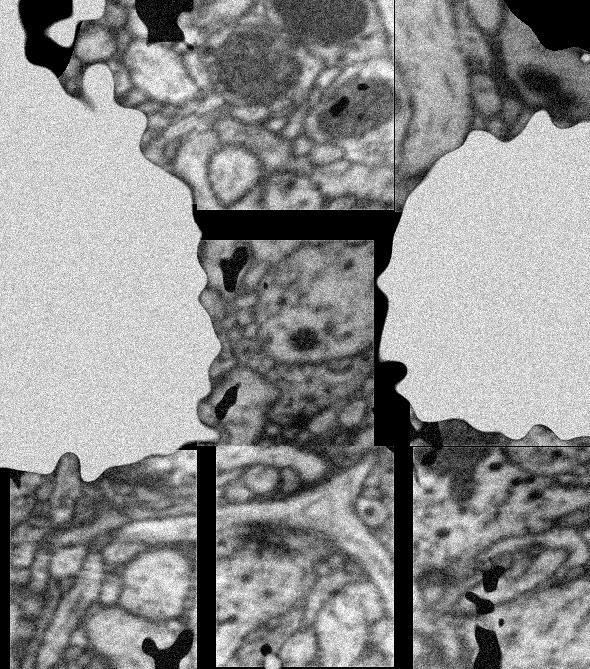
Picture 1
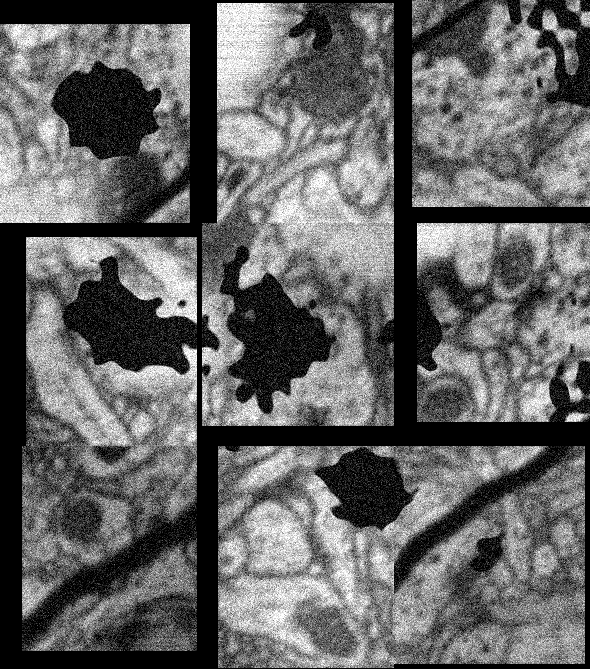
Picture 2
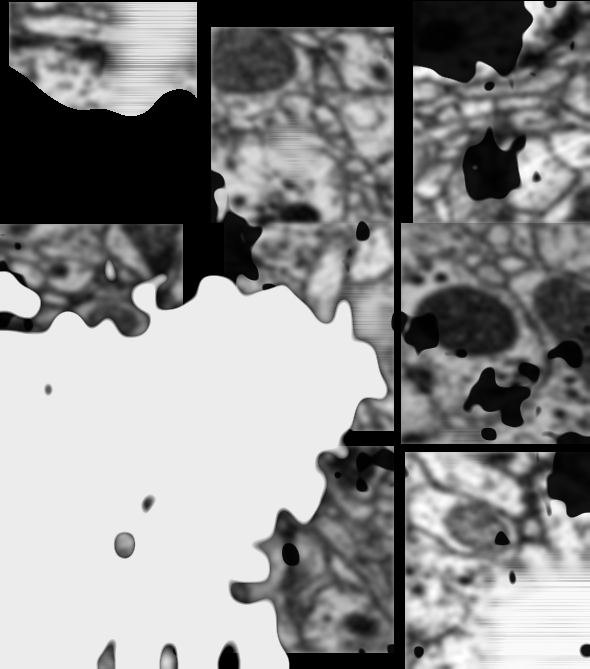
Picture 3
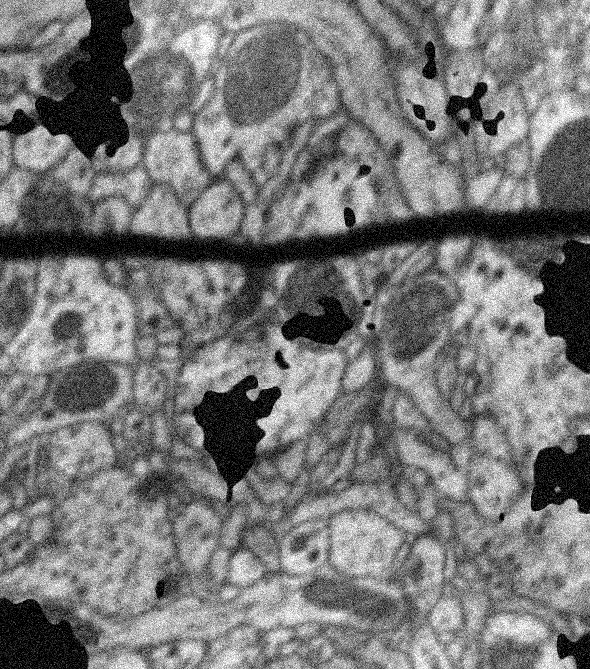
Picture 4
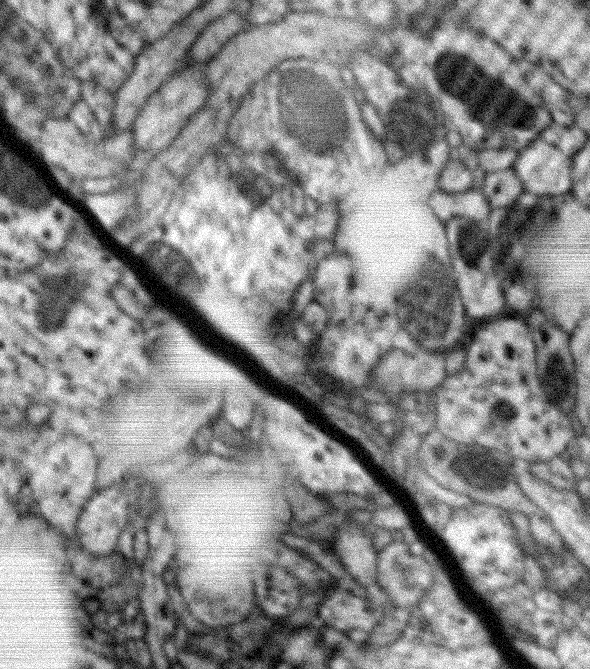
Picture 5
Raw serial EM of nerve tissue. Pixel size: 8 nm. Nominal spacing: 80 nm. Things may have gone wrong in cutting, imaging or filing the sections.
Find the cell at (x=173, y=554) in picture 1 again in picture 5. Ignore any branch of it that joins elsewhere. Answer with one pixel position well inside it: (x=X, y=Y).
(x=217, y=591)

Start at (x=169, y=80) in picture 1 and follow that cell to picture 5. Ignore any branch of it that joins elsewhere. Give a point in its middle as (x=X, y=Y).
(x=539, y=168)

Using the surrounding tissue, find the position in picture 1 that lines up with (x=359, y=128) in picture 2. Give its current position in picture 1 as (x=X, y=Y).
(x=258, y=120)

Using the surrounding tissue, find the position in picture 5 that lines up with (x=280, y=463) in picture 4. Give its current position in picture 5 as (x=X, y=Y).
(x=311, y=507)

